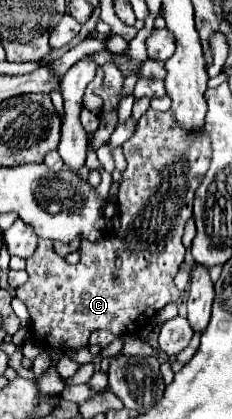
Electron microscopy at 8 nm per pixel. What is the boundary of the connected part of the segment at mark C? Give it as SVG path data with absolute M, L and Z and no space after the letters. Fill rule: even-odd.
M148 109L140 121L138 129L124 145L126 169L122 171L120 193L118 193L118 215L120 215L120 233L106 235L102 243L82 243L80 263L68 265L52 249L52 241L38 239L38 247L32 257L26 259L26 271L30 275L28 283L16 289L16 297L26 303L32 321L32 333L38 341L52 349L70 351L88 345L90 331L108 329L116 336L138 333L154 313L158 313L166 303L174 303L180 297L178 287L174 285L174 275L184 261L186 247L182 245L182 231L186 221L192 217L192 199L196 187L202 183L212 147L204 131L186 131L174 123L174 113ZM116 253L122 257L120 269L114 265Z

